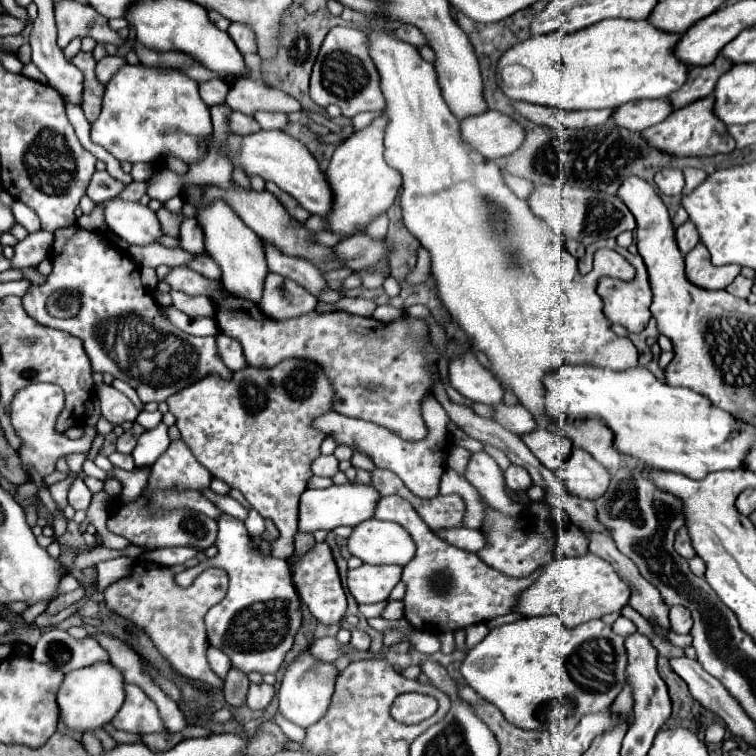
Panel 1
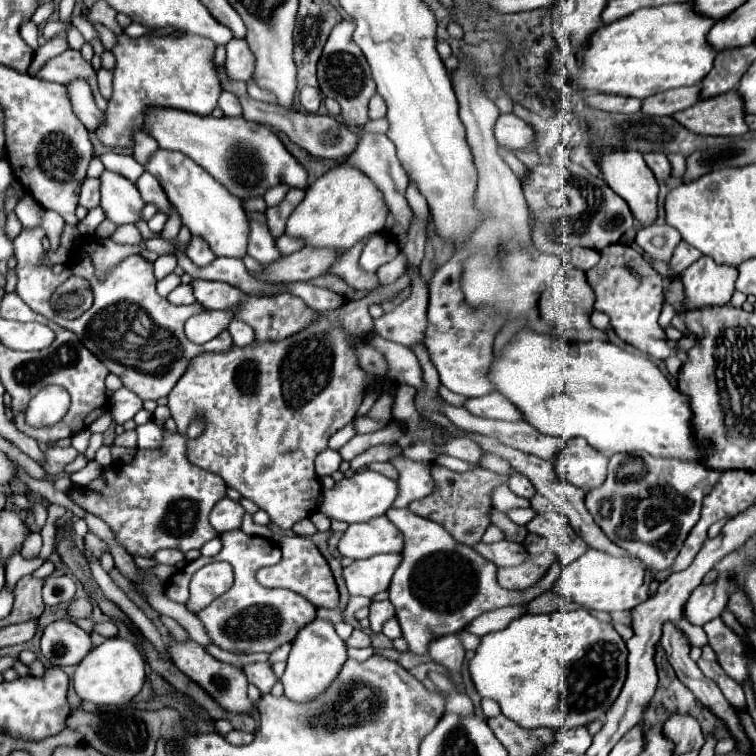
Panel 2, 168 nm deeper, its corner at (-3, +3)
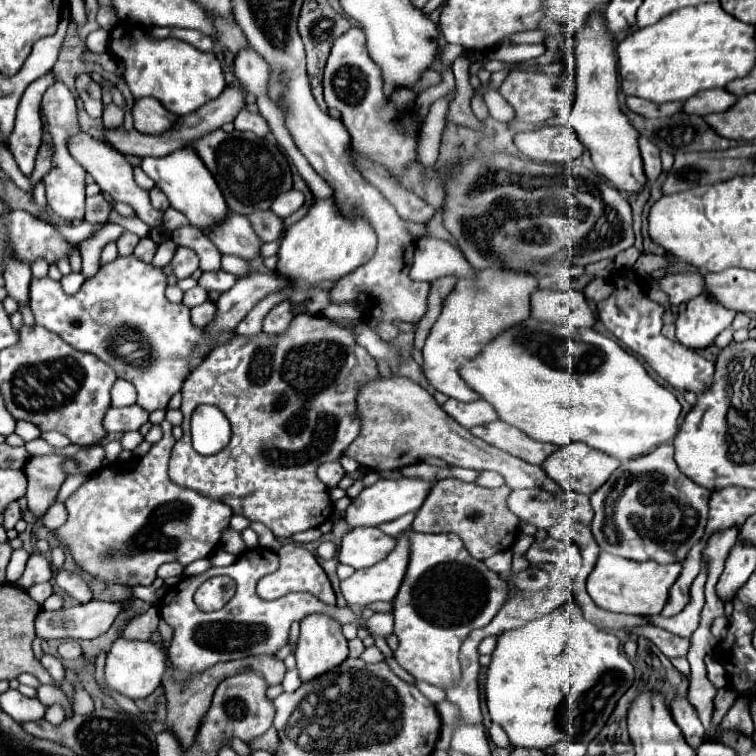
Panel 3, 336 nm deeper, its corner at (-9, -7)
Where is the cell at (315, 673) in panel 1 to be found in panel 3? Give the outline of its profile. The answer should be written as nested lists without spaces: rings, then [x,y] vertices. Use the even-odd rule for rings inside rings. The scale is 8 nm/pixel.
[[[311,614],[301,620],[295,658],[303,682],[333,670],[347,658],[347,654],[347,638],[341,634],[341,624],[331,616]]]

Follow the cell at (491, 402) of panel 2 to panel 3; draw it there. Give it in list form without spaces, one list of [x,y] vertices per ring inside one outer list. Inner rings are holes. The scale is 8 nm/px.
[[[447,400],[443,404],[443,410],[453,416],[461,426],[465,428],[473,428],[477,424],[487,424],[487,422],[493,422],[497,420],[497,412],[495,408],[489,404],[489,402],[483,402],[483,400],[475,400],[475,402],[459,402],[459,400]]]

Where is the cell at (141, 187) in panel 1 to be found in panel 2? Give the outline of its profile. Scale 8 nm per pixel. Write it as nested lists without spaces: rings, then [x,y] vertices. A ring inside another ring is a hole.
[[[159,150],[151,156],[147,172],[155,174],[167,198],[179,210],[183,224],[191,230],[191,234],[205,238],[215,256],[231,256],[231,258],[247,256],[249,220],[241,206],[241,200],[237,200],[237,196],[229,196],[229,192],[225,192],[225,188],[221,188],[221,184],[217,184],[217,180],[213,180],[209,172],[197,168],[197,164],[189,160],[189,156],[165,150]]]

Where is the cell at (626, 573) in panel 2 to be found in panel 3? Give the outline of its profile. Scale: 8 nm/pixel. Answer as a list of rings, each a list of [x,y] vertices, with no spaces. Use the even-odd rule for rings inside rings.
[[[601,552],[591,576],[587,578],[587,592],[599,608],[623,614],[653,616],[659,614],[669,598],[671,584],[679,578],[681,564],[659,564],[653,560],[635,562]]]

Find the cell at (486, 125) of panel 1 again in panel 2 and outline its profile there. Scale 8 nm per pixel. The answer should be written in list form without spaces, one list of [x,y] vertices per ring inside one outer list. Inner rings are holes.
[[[501,114],[495,122],[495,138],[499,146],[505,148],[525,148],[533,142],[533,128],[521,118],[511,114]]]

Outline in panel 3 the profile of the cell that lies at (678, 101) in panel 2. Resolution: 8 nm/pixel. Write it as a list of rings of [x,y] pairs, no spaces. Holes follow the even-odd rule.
[[[719,88],[719,90],[703,90],[703,94],[695,94],[695,98],[689,98],[685,102],[685,112],[695,114],[695,116],[705,116],[705,114],[715,114],[729,110],[737,102],[737,96],[731,96],[729,90]]]

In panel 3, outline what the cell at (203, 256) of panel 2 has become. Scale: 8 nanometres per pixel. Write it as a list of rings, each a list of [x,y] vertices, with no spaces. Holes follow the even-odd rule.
[[[203,272],[203,276],[199,278],[199,286],[205,290],[205,292],[227,292],[231,290],[231,286],[237,282],[237,276],[229,274],[229,272]]]

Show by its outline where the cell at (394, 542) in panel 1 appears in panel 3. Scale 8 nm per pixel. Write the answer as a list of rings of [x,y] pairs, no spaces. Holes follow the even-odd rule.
[[[353,528],[341,540],[337,558],[341,564],[353,568],[369,568],[385,558],[395,548],[395,538],[383,534],[379,528]]]

